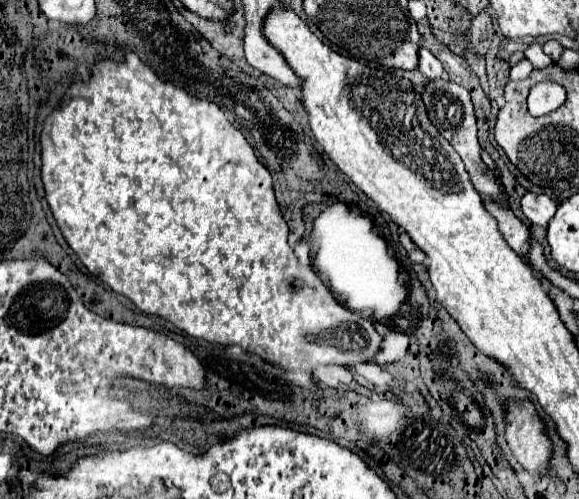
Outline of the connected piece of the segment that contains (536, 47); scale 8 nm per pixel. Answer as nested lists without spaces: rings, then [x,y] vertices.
[[[532,44],[530,46],[530,62],[534,68],[546,68],[546,66],[552,66],[554,60],[550,60],[544,52],[542,52],[542,46],[540,44]]]

